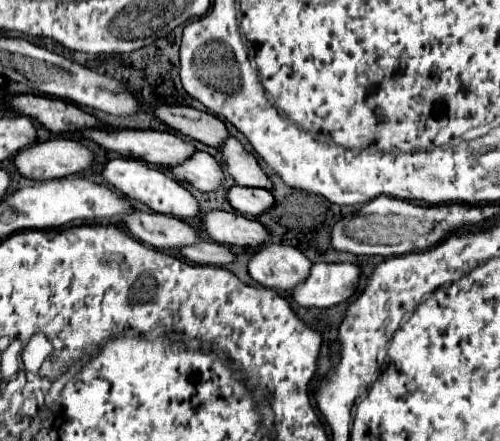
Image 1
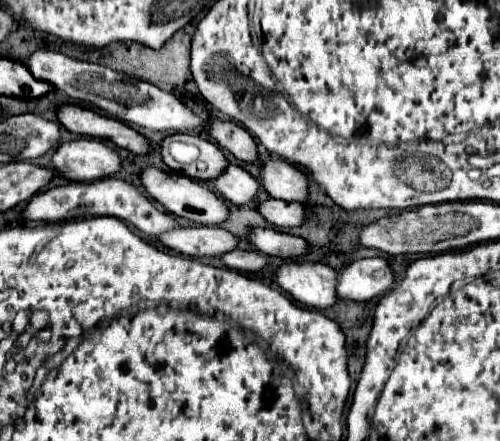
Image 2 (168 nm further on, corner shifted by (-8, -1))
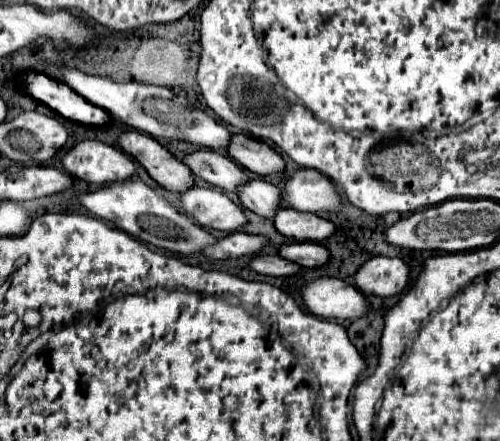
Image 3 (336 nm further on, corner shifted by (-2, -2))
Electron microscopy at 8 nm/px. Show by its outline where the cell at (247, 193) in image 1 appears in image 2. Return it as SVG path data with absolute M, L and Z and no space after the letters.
M266 200L258 204L258 212L278 228L296 228L306 222L306 208L298 202L284 202L284 200Z

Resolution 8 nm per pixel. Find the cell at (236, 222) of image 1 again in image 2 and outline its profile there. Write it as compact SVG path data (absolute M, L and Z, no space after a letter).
M252 228L250 242L256 250L278 256L278 258L300 258L308 254L308 242L304 238L274 230L274 228Z

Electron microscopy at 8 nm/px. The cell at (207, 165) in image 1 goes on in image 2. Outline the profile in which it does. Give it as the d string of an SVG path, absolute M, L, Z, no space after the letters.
M230 164L226 168L226 172L216 178L210 180L210 184L232 204L250 204L256 202L262 186L256 178L252 178L244 168Z

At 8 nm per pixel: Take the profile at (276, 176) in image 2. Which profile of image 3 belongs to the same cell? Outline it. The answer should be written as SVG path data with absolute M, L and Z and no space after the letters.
M298 169L292 171L284 183L284 203L298 211L338 211L340 197L326 179L316 169Z

